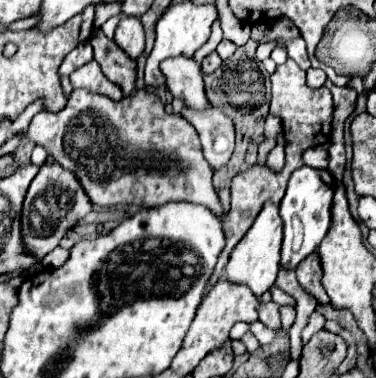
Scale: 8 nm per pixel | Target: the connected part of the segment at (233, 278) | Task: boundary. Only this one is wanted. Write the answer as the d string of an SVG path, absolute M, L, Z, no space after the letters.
M266 202L252 228L246 232L246 236L238 242L238 246L230 254L230 260L226 264L228 280L234 284L248 286L260 298L276 280L280 266L280 246L282 246L282 220L278 216L278 206Z

